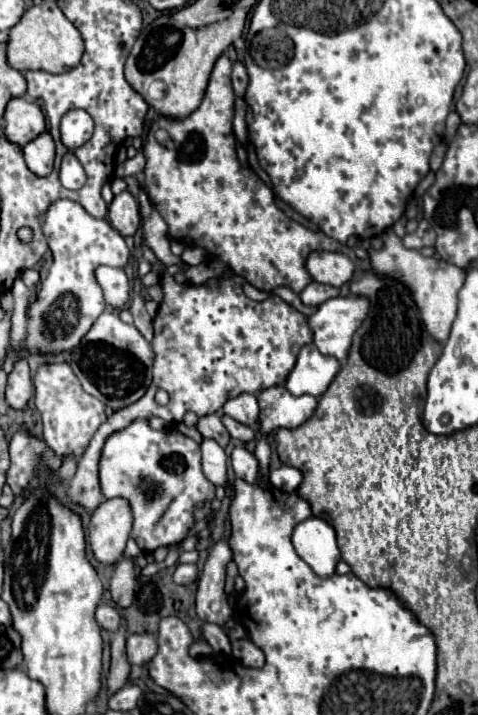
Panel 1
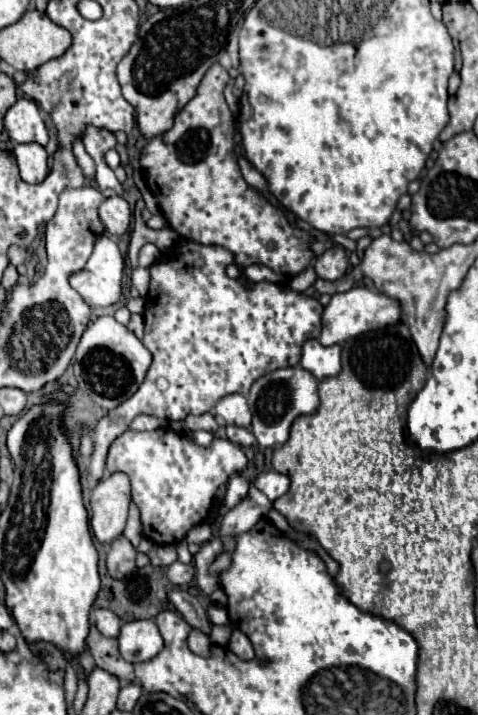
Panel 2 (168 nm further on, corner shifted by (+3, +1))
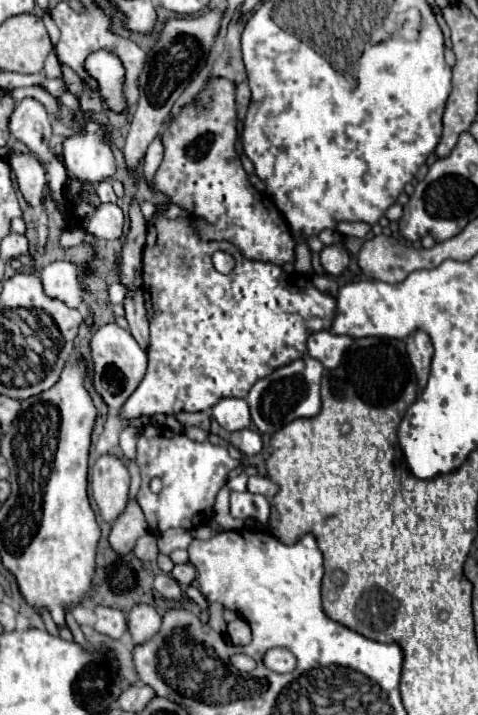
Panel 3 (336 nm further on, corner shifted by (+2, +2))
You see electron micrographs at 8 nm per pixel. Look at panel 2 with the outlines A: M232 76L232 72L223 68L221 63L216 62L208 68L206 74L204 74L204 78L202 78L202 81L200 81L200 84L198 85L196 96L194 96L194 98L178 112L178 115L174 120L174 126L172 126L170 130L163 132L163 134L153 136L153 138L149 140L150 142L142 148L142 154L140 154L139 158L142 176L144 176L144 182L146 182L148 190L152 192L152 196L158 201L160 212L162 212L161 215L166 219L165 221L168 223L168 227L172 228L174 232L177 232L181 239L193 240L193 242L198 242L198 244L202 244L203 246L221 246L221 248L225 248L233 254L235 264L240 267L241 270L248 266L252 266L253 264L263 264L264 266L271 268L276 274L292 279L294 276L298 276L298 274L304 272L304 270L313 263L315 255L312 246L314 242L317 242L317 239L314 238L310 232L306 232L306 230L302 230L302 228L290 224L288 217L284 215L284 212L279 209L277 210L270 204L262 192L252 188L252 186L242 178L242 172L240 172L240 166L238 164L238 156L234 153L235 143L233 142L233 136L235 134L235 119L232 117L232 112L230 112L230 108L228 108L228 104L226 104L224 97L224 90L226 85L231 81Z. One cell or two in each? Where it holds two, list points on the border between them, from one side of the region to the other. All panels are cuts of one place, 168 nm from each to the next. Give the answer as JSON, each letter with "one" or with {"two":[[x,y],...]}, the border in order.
{"A":"one"}

